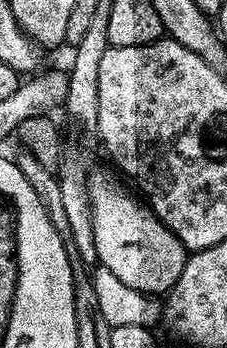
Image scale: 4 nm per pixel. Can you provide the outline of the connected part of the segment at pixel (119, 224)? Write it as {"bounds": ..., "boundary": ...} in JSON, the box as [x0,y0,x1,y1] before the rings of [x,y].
{"bounds":[87,171,186,297],"boundary":[[[97,171],[87,179],[97,263],[111,269],[111,273],[115,273],[123,285],[131,285],[131,289],[139,289],[150,297],[164,296],[175,281],[179,281],[179,273],[183,273],[186,249],[179,237],[175,237],[175,233],[171,233],[171,229],[167,229],[167,225],[163,225],[163,221],[159,221],[159,217],[116,174],[113,175]]]}

